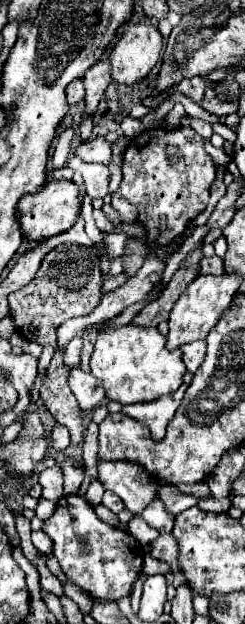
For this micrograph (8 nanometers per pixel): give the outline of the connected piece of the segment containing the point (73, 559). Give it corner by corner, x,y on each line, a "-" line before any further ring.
62,496
56,512
44,522
42,530
54,542
52,554
60,562
70,582
98,600
118,600
130,594
130,588
142,570
140,544
130,532
102,522
96,516
94,506
84,496

